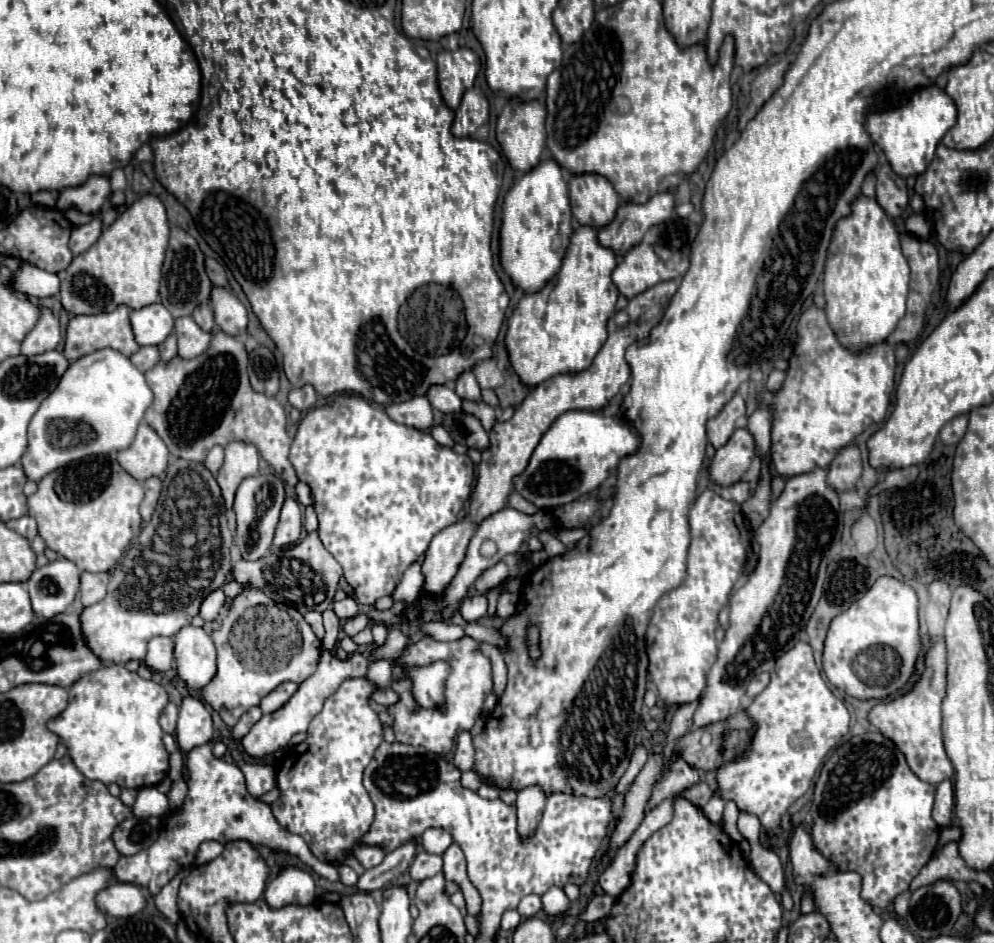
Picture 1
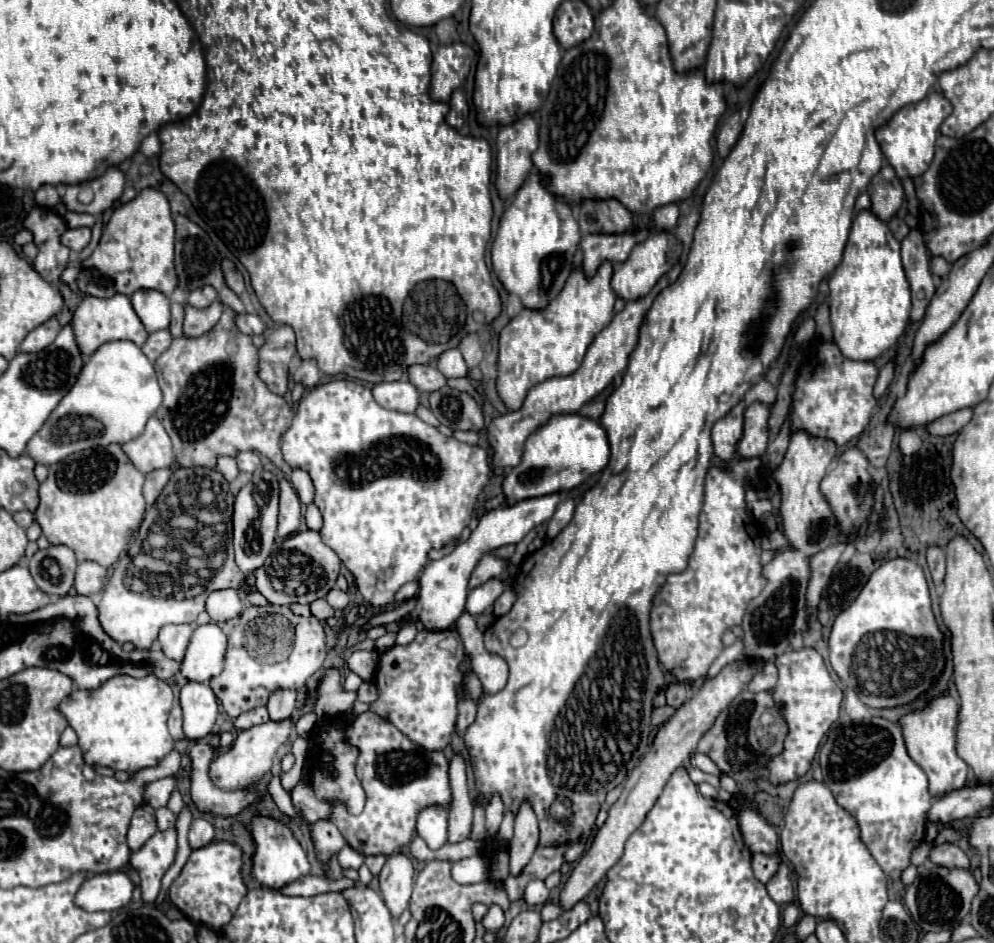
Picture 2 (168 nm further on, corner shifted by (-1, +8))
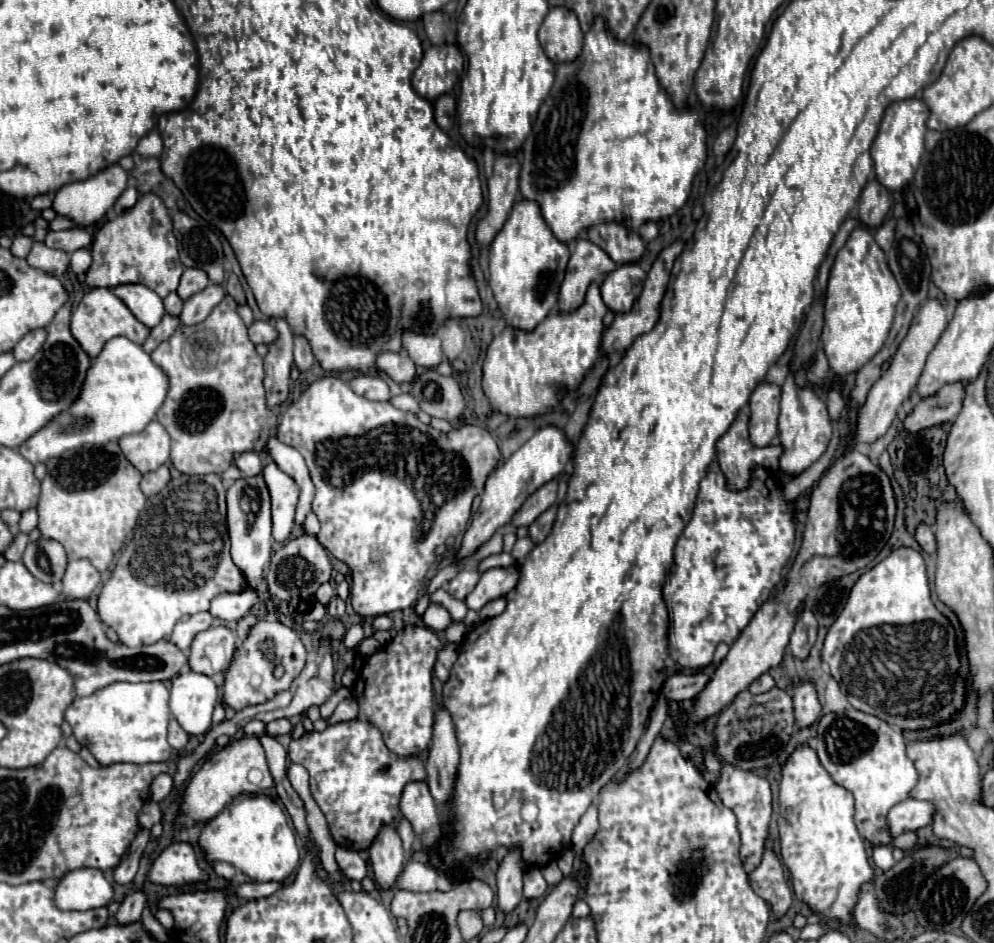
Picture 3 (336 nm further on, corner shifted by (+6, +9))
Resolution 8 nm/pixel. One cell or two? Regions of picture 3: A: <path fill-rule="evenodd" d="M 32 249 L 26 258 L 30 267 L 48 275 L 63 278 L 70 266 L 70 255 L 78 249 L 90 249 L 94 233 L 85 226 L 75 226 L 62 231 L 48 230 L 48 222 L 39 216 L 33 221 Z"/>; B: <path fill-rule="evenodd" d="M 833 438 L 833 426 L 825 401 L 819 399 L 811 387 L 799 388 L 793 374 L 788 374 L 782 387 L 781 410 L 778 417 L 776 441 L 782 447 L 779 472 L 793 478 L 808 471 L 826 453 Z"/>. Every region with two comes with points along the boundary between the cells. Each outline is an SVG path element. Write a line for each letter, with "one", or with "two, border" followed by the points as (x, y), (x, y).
A: two, border (47, 229), (43, 242), (48, 247), (61, 249), (69, 255)
B: one

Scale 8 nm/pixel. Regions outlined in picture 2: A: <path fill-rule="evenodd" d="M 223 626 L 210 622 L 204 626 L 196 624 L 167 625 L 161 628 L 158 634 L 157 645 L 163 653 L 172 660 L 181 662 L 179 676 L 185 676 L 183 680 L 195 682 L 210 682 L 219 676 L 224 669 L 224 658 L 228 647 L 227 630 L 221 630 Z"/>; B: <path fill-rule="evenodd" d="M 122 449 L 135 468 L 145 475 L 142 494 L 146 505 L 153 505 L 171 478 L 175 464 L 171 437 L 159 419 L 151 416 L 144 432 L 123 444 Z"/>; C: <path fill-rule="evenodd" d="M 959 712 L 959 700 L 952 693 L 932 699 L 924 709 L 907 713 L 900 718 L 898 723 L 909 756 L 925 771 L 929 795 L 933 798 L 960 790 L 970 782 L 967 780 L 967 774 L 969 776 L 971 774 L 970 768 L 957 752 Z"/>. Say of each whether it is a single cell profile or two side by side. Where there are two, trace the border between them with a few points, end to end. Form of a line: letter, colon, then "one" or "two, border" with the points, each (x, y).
A: two, border (196, 625), (187, 644), (181, 662)
B: two, border (172, 467), (161, 467), (149, 471), (145, 475)
C: one

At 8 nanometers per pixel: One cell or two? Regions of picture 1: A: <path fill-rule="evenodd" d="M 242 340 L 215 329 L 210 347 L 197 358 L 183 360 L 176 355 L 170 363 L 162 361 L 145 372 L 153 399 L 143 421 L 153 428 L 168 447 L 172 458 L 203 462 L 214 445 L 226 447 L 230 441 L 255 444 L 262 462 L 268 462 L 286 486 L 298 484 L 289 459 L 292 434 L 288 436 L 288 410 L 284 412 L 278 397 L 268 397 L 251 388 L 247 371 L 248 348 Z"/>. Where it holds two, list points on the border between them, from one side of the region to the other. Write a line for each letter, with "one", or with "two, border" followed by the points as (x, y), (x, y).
A: one

